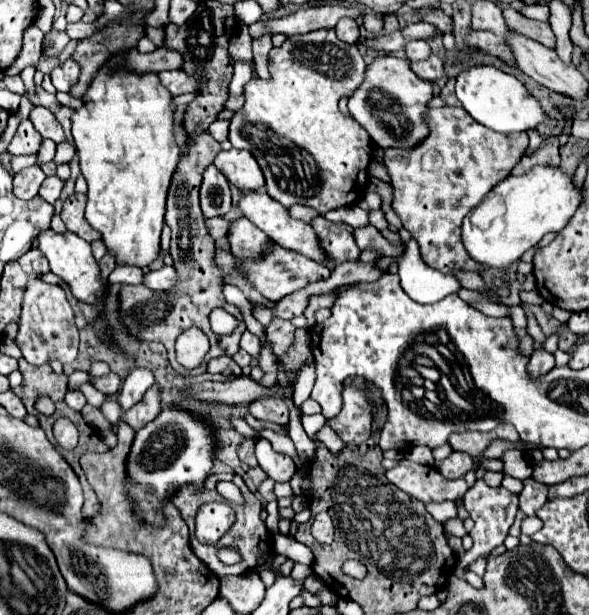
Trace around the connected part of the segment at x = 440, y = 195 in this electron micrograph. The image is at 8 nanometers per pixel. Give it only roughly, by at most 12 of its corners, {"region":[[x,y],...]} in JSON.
{"region":[[461,107],[387,149],[393,209],[425,265],[479,271],[463,217],[529,147]]}

